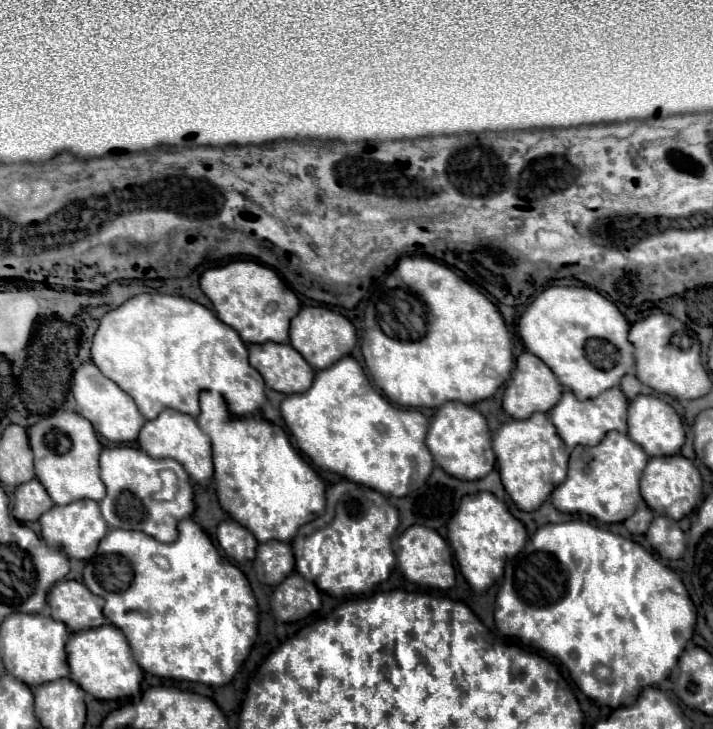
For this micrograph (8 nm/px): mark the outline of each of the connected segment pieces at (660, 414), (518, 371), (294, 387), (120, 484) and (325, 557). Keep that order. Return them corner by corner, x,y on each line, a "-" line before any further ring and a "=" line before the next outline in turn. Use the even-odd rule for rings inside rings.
638,395
628,405
628,435
634,439
650,457
654,455
676,455
684,443
684,425
680,415
662,399
654,395
=
524,351
518,359
516,359
516,369
514,369
514,375
510,379
510,383
506,385
504,389
504,399
502,399
502,407
504,411
514,417
514,419
528,419
532,413
536,411
542,411
542,413
548,413
554,403
558,403
562,395
562,385
560,381
556,379
556,375
552,373
552,369
542,361
538,359
536,355
532,355
530,351
=
254,343
248,345
250,365
260,371
266,385
274,391
292,395
306,393
314,381
314,369
288,343
=
106,447
100,453
100,479
106,485
106,497
100,501
100,511
106,523
116,529
136,529
160,543
172,543
178,537
178,523
190,519
196,511
194,489
184,467
174,459
152,459
136,447
-
172,469
178,477
178,493
172,501
150,501
160,491
160,471
=
342,479
326,491
326,515
298,529
292,541
295,569
332,597
364,593
386,581
394,569
396,555
392,551
392,537
398,523
398,509
386,495

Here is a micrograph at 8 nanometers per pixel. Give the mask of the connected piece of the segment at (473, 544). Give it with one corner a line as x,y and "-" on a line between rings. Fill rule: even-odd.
486,491
476,495
466,495
466,499
462,499
458,511
448,523
448,541
452,554
460,565
462,575
466,577
470,587
478,593
486,591
496,579
502,577
504,563
514,555
518,555
518,551
522,551
526,539
528,533
524,523
518,521
508,511
504,501

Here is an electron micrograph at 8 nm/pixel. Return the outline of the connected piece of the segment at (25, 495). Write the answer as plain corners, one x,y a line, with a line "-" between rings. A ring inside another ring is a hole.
32,479
32,481
16,487
12,513
18,521
22,521
22,523
36,521
50,507
54,507
54,501
50,499
50,495
46,493
44,485
38,479

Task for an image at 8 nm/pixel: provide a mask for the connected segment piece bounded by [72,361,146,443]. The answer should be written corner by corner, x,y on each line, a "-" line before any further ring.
86,361
76,369
72,379
72,393
78,405
78,413
86,417
92,423
92,427
108,441
130,443
138,437
142,423
146,423
130,395
126,395
114,381
110,381
92,361

